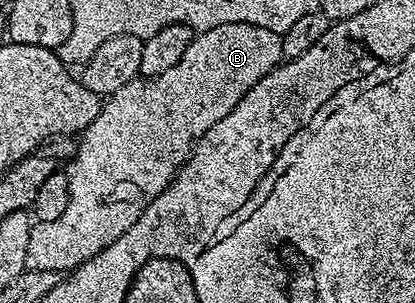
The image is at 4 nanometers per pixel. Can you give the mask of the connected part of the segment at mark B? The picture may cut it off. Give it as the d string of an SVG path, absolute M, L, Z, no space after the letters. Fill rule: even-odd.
M228 22L224 26L216 26L207 32L197 33L194 41L188 46L188 50L184 50L180 62L176 62L176 66L171 66L169 70L164 70L164 74L134 79L127 85L120 87L120 90L106 96L100 114L96 114L96 122L92 122L92 126L88 126L80 133L74 154L70 157L68 167L65 169L68 178L68 206L65 207L64 214L56 219L56 222L35 223L30 229L28 258L26 259L27 269L52 270L53 272L69 274L84 262L88 262L88 258L100 254L100 250L112 246L112 242L116 242L116 238L120 238L120 234L127 232L132 226L132 222L136 222L136 218L140 218L140 214L144 214L146 207L174 181L174 175L182 169L183 162L190 156L194 142L200 139L212 126L216 126L216 122L220 122L220 118L228 115L240 102L240 98L244 98L244 94L248 94L248 90L252 90L252 86L256 86L256 82L260 82L260 78L267 76L272 69L277 68L281 63L283 63L282 37L279 33L268 30L264 26L252 26L248 22Z

